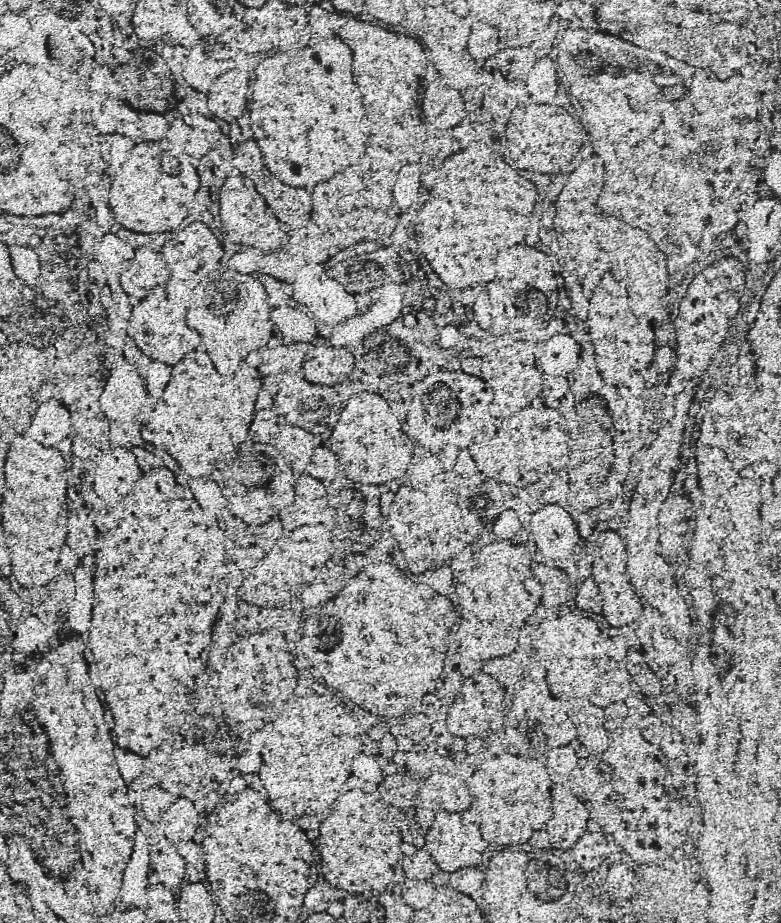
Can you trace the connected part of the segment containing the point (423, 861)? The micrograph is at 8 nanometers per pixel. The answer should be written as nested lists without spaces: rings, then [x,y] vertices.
[[[421,848],[410,856],[404,856],[401,868],[410,880],[428,880],[430,878],[430,854]]]

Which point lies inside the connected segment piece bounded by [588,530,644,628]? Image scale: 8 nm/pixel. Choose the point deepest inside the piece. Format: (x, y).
(621, 606)

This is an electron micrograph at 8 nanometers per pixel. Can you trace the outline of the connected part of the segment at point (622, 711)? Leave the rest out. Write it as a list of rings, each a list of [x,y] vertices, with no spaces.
[[[618,702],[618,704],[612,704],[606,708],[606,718],[604,718],[604,728],[606,732],[612,732],[616,728],[620,728],[622,720],[626,718],[626,704],[624,702]]]

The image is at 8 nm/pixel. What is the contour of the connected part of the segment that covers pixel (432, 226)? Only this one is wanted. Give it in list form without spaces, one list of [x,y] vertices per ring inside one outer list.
[[[470,144],[458,154],[448,156],[438,170],[432,191],[427,195],[423,208],[416,212],[414,235],[420,252],[430,262],[436,276],[448,288],[468,288],[478,282],[488,282],[496,277],[493,269],[496,254],[504,246],[516,246],[526,234],[528,216],[534,208],[534,186],[530,180],[512,170],[500,156],[488,152],[482,144]]]

